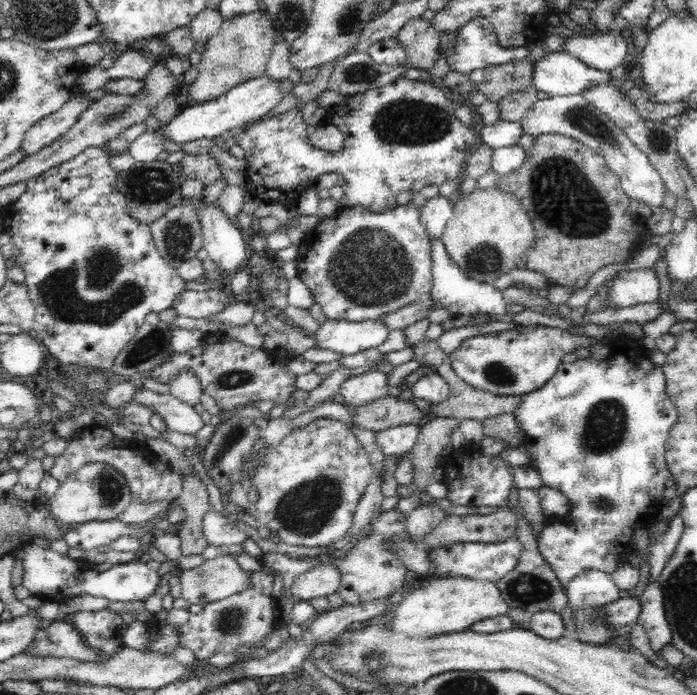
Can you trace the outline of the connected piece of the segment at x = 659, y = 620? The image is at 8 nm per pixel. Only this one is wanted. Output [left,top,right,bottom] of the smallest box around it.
[637,580,672,653]

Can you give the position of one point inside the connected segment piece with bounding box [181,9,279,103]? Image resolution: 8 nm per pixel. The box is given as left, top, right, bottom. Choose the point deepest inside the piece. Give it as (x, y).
(240, 51)

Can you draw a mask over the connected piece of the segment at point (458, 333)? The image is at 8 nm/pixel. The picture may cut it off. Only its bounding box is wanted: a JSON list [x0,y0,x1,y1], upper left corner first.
[436,321,517,356]

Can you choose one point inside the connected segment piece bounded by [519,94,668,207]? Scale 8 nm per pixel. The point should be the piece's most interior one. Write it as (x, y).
(573, 116)

